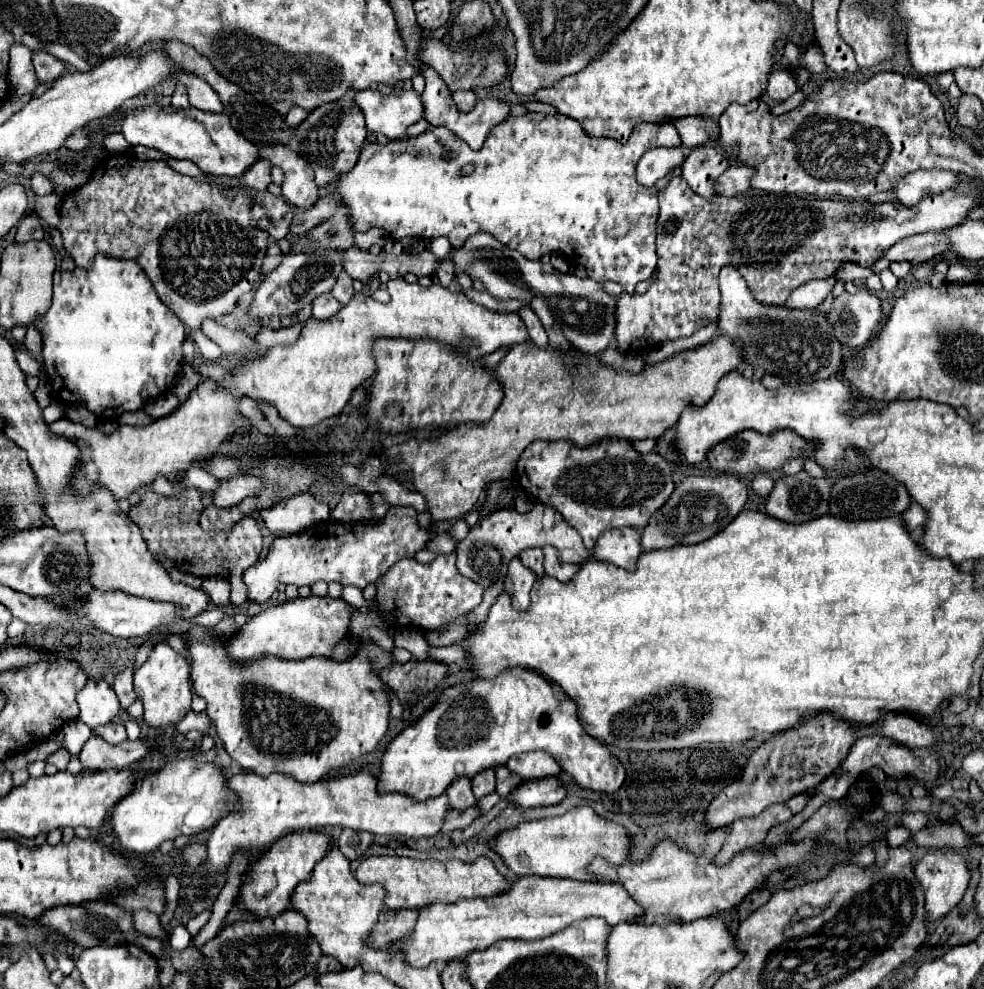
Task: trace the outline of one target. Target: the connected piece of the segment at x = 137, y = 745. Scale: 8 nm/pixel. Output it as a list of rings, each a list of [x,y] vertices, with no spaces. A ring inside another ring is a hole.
[[[90,736],[82,746],[78,760],[84,770],[110,770],[110,768],[128,768],[136,760],[144,758],[150,752],[148,742],[124,742],[124,744],[108,744],[100,736]]]

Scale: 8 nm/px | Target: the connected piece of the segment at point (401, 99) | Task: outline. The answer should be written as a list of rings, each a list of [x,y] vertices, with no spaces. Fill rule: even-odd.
[[[362,90],[356,94],[356,104],[366,116],[366,128],[374,134],[384,134],[390,140],[404,138],[408,126],[424,118],[424,106],[416,90],[402,90],[398,94]]]

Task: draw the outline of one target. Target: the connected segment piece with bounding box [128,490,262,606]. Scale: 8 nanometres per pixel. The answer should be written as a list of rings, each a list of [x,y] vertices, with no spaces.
[[[184,490],[180,496],[160,496],[154,492],[144,492],[140,504],[132,506],[128,516],[140,526],[142,536],[148,544],[150,554],[160,560],[160,556],[174,562],[180,572],[192,576],[224,576],[232,584],[230,602],[240,606],[246,600],[246,588],[242,584],[242,572],[256,564],[262,554],[262,532],[260,524],[246,516],[236,522],[228,532],[224,530],[202,530],[198,518],[202,514],[202,500],[198,490]]]

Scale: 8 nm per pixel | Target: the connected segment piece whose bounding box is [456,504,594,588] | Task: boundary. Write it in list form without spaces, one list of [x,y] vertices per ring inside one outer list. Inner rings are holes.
[[[536,504],[532,510],[524,514],[516,512],[514,508],[506,508],[506,510],[496,510],[490,516],[482,518],[468,532],[468,536],[462,542],[458,542],[456,566],[466,578],[474,580],[482,588],[488,588],[494,582],[504,580],[508,562],[516,558],[522,550],[544,548],[544,546],[554,546],[558,550],[558,558],[570,564],[580,564],[594,556],[582,546],[578,532],[574,532],[574,528],[566,524],[566,520],[560,516],[560,512],[556,512],[556,508],[546,504]]]

